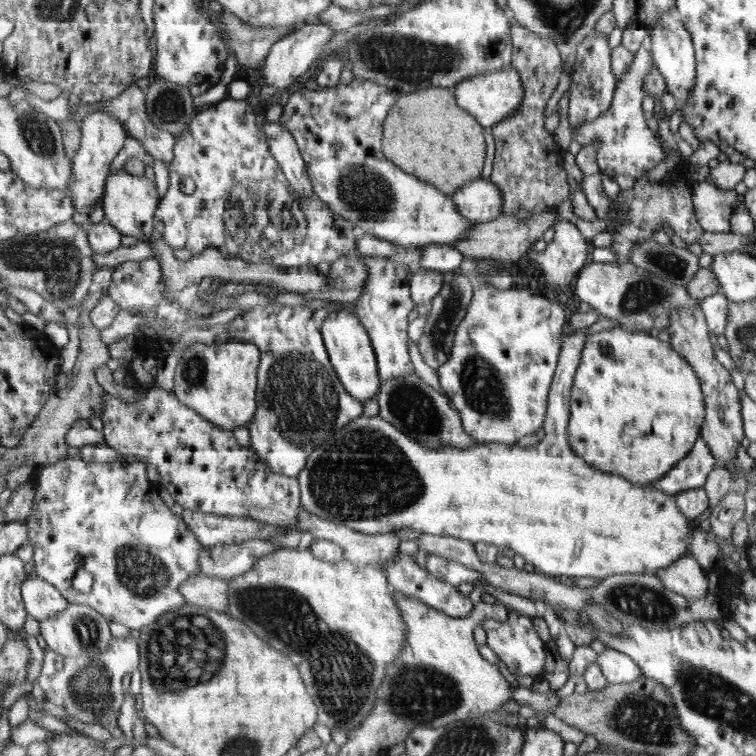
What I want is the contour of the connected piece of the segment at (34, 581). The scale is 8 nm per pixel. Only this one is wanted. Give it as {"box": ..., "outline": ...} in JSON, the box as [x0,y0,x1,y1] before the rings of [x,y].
{"box":[22,574,69,621],"outline":[[[37,574],[27,575],[22,586],[26,609],[37,621],[57,617],[57,614],[69,607],[69,600],[64,593]]]}

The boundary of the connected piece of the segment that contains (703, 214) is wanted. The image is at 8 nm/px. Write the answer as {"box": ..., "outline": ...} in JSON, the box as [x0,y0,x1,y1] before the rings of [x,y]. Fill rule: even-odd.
{"box":[691,180,742,234],"outline":[[[691,180],[692,200],[696,220],[704,232],[713,234],[730,231],[733,210],[741,203],[742,196],[731,190],[714,188],[709,182]]]}

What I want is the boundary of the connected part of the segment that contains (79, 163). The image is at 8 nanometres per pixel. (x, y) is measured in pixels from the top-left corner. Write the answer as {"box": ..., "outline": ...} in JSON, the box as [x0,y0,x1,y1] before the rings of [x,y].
{"box":[68,110,127,215],"outline":[[[95,110],[93,114],[87,114],[87,118],[81,122],[82,143],[81,148],[72,157],[73,178],[69,182],[68,196],[73,202],[76,212],[89,215],[93,212],[95,204],[104,198],[109,170],[117,154],[123,150],[123,144],[127,140],[127,130],[123,128],[123,122],[115,116],[107,113],[107,110]]]}

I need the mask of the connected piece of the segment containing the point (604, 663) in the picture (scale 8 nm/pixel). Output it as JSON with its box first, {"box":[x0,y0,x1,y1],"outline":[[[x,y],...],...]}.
{"box":[596,647,642,684],"outline":[[[606,647],[597,655],[596,661],[608,683],[629,684],[642,677],[640,665],[625,652]]]}

